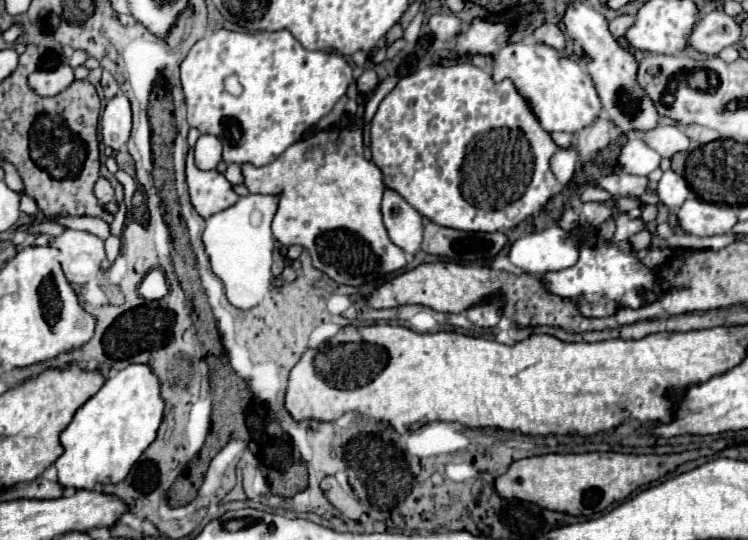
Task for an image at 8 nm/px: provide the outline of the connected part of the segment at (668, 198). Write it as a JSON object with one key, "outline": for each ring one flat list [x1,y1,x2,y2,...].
{"outline":[[667,170,663,174,663,178,659,180,659,188,657,188,657,196,659,200,671,208,671,210,679,210,683,206,683,202,687,200,689,194,689,186,685,182,683,176,675,174,673,170]]}

